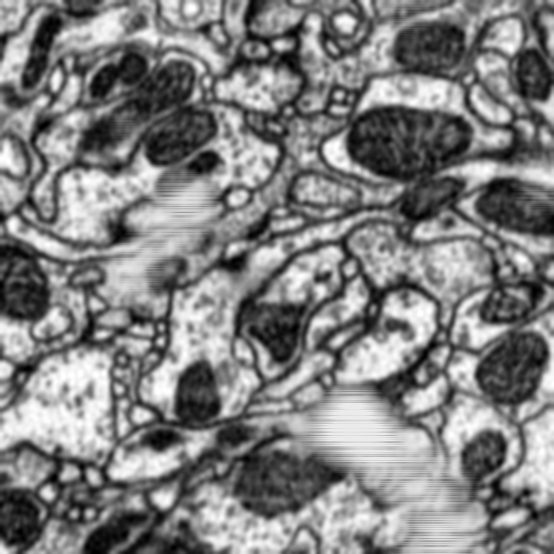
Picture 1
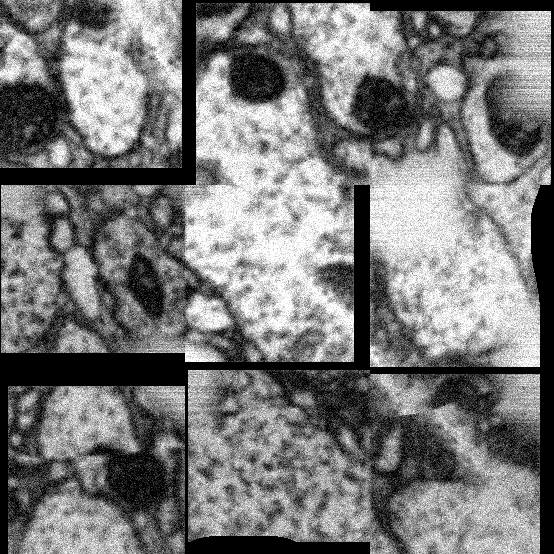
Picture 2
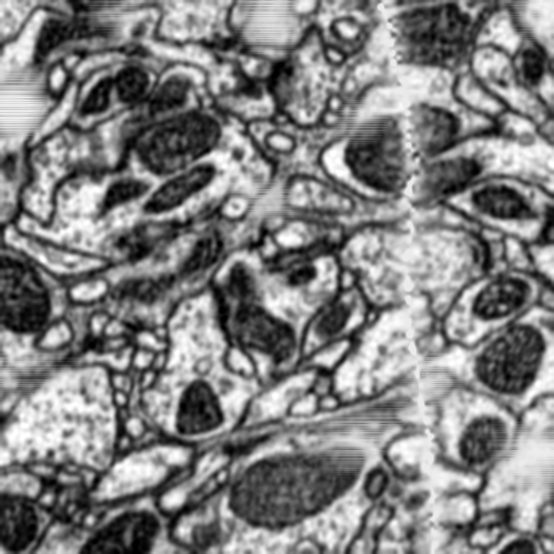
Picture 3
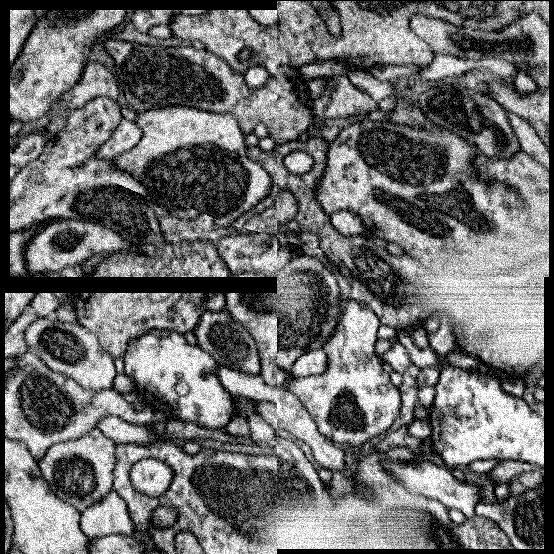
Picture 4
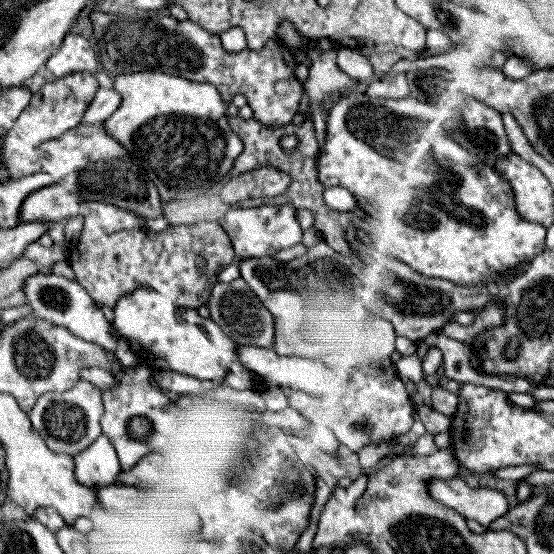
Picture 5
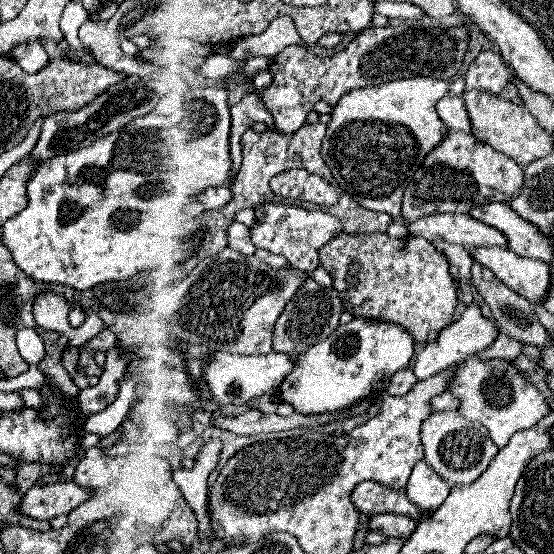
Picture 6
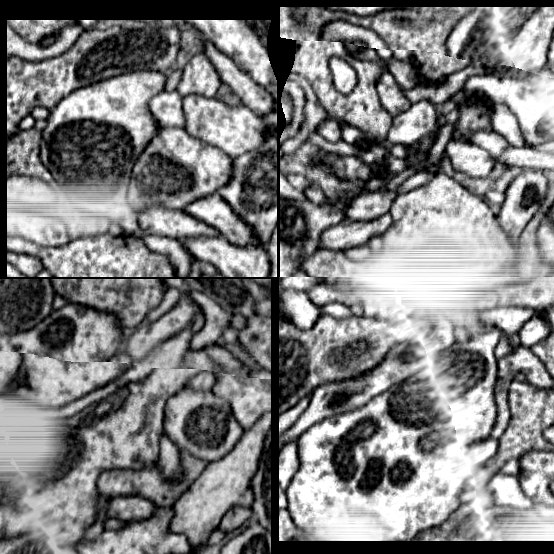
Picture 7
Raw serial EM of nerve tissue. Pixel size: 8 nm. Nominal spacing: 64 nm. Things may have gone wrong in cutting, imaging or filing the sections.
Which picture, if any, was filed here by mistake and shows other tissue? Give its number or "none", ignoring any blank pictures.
2

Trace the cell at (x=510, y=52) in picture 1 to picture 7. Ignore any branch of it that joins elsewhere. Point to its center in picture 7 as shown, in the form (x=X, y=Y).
(x=200, y=78)

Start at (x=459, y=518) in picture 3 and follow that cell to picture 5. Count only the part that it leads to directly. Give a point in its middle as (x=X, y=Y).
(x=122, y=499)

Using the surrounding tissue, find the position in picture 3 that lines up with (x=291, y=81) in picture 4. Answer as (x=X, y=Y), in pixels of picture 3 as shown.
(x=286, y=64)

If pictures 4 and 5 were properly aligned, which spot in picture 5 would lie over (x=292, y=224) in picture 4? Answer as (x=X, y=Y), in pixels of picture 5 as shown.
(x=281, y=200)

